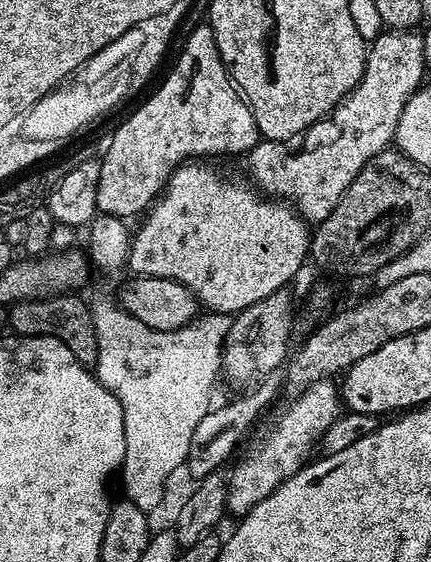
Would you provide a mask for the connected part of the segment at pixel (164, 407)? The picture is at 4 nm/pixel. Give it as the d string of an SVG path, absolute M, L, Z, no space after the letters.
M100 300L91 310L98 338L94 375L122 406L126 438L123 495L138 510L152 514L164 500L168 479L185 467L190 438L213 403L212 383L222 368L220 356L232 316L204 314L178 330L163 332L138 322L113 301Z

